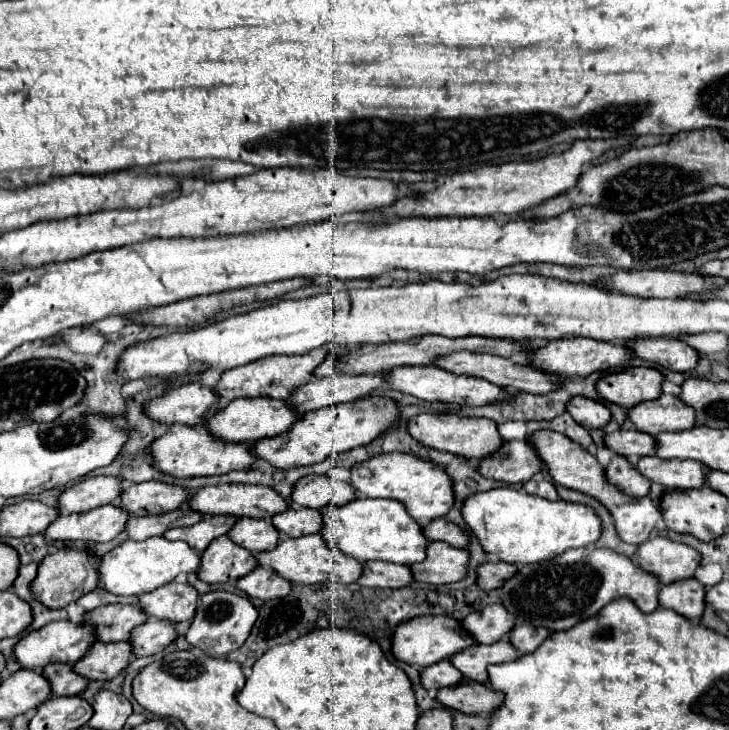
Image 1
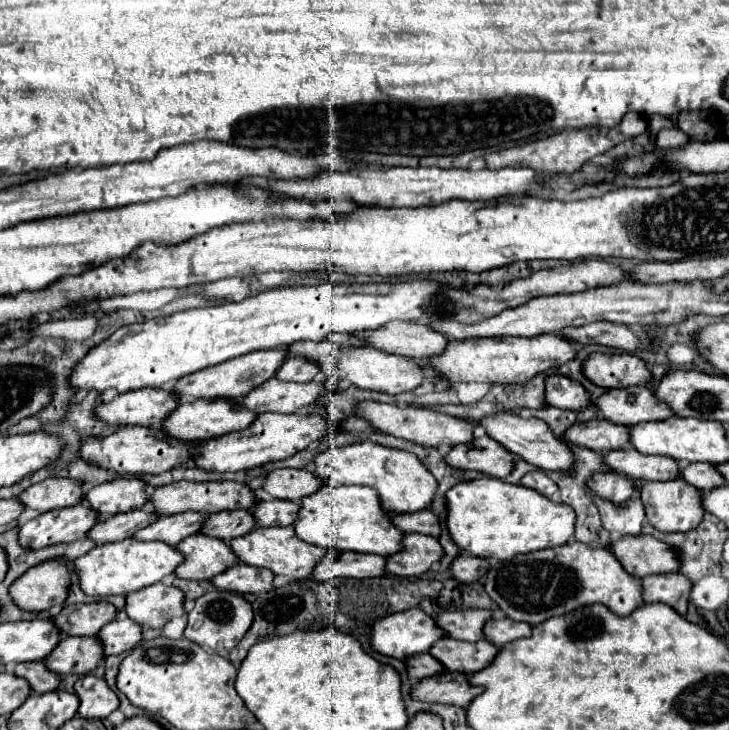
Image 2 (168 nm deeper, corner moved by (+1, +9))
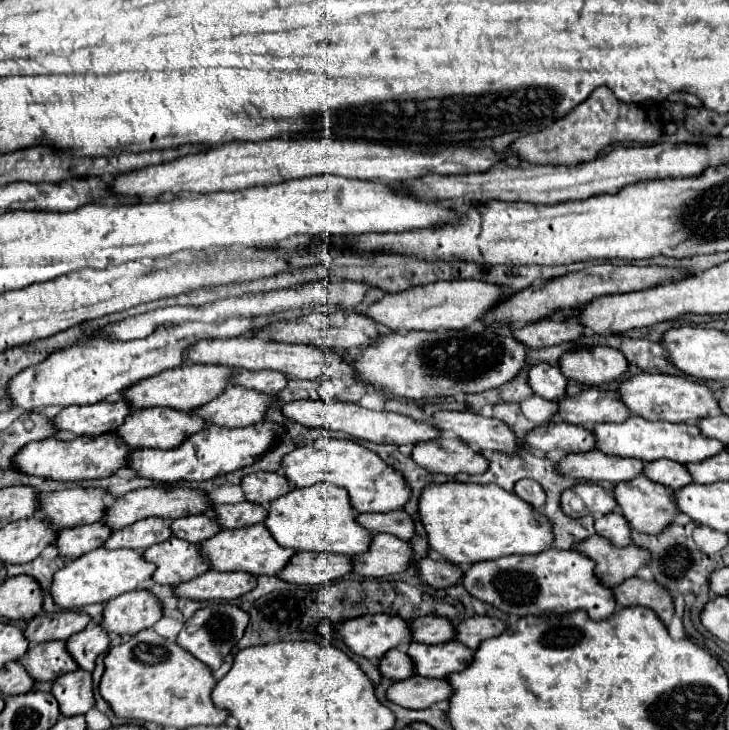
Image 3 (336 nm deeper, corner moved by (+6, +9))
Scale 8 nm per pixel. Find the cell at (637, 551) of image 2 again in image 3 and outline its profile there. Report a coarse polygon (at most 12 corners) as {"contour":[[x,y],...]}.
{"contour":[[591,535],[575,549],[603,585],[621,585],[651,561],[649,549]]}

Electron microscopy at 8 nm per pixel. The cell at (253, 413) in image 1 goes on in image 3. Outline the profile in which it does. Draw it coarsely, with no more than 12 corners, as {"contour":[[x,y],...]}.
{"contour":[[135,411],[119,435],[135,449],[173,449],[203,427],[195,413]]}

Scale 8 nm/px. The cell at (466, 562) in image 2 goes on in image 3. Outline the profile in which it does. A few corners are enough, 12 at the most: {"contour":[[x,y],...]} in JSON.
{"contour":[[421,559],[419,577],[435,589],[461,581],[459,565],[445,559]]}

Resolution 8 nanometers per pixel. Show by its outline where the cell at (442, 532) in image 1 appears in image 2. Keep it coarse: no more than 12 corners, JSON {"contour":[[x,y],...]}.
{"contour":[[432,511],[392,515],[402,533],[440,535],[438,517]]}

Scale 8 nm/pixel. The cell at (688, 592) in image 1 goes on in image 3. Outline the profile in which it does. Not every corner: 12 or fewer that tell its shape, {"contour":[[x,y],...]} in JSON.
{"contour":[[631,577],[613,593],[619,607],[649,607],[669,625],[675,605],[669,589]]}

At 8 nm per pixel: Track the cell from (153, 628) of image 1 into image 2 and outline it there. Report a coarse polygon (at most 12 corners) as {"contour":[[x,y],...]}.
{"contour":[[114,619],[96,635],[104,657],[130,651],[142,639],[142,627]]}

